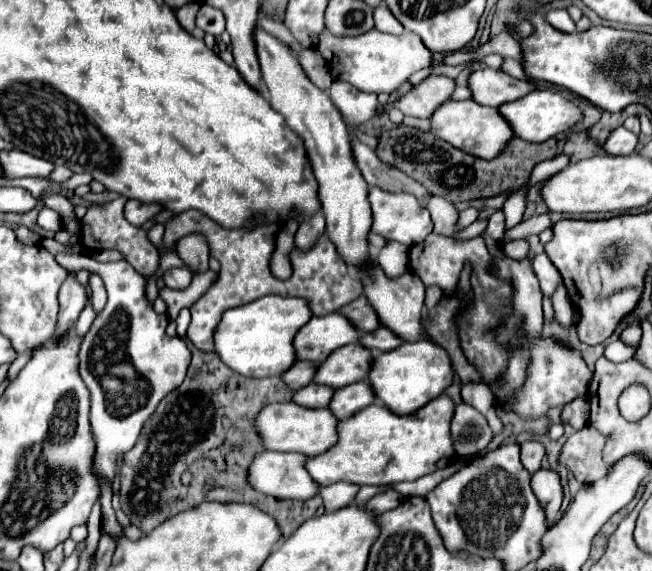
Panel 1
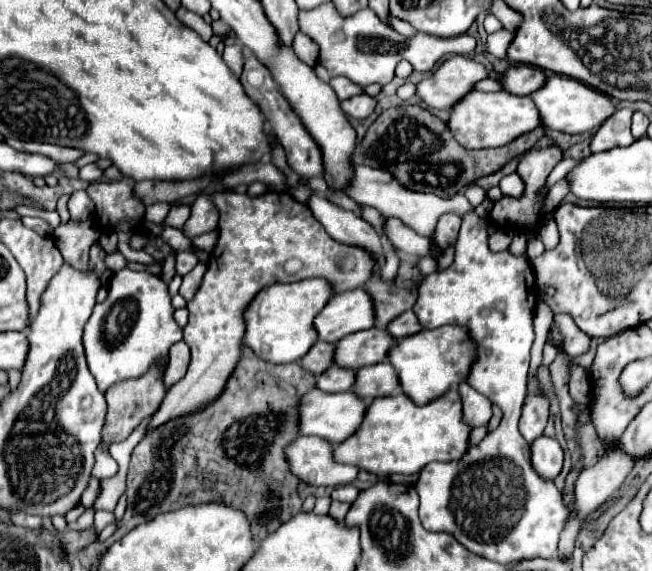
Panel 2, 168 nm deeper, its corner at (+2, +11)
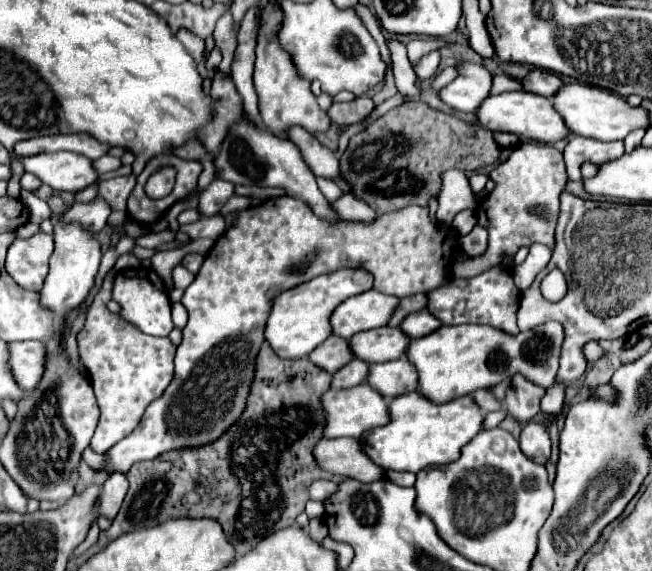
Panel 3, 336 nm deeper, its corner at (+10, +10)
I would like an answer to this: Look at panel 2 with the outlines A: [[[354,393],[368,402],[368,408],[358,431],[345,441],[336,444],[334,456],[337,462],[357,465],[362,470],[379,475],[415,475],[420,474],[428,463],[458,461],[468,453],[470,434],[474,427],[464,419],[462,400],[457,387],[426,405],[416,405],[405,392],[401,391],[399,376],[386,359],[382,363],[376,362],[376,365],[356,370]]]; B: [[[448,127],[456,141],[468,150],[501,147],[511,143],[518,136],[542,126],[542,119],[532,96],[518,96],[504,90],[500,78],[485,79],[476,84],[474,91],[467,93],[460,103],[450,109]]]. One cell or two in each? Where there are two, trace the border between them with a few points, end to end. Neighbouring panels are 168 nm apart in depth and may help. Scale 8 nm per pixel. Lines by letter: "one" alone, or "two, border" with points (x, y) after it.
A: two, border (400, 391), (398, 390), (387, 396), (378, 396), (368, 404)
B: two, border (475, 89), (483, 91), (503, 90)

